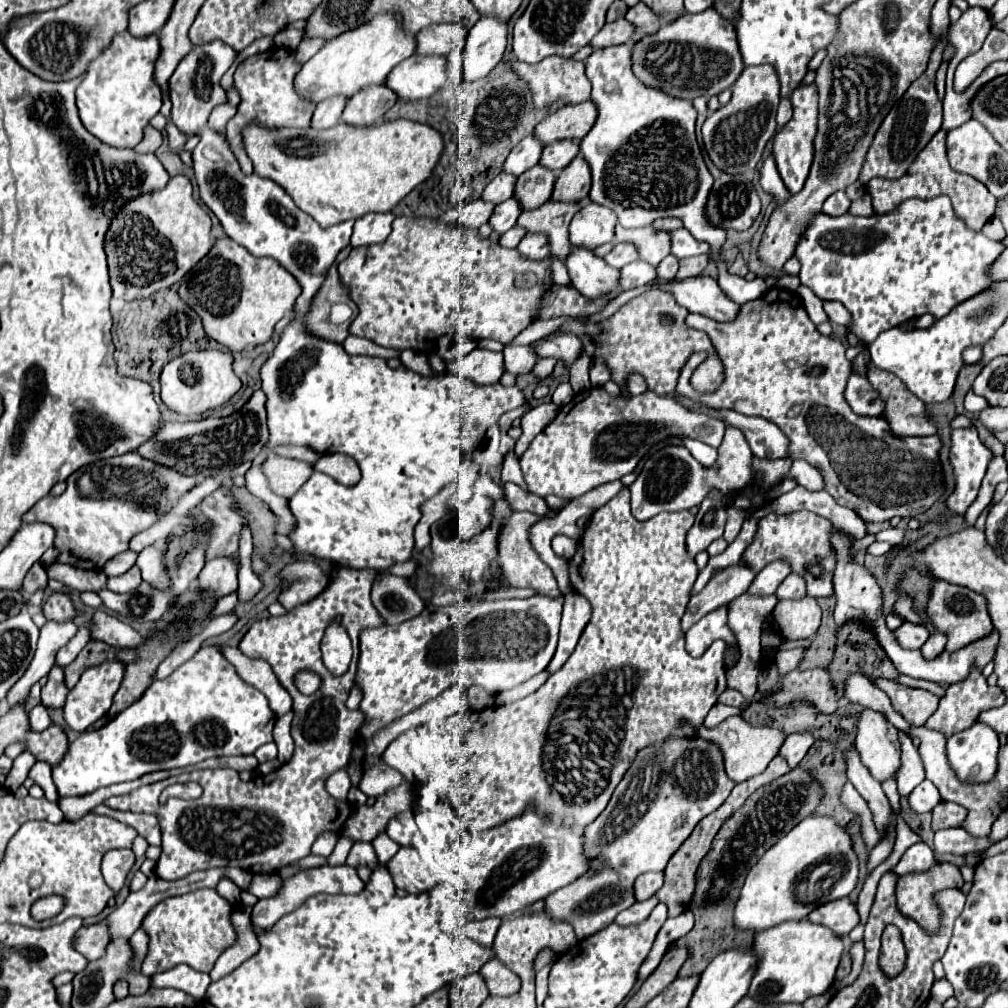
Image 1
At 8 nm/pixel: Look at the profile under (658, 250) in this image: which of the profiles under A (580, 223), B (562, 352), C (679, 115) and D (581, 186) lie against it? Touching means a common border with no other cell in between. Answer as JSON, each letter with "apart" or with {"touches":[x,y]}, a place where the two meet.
{"A":{"touches":[614,232]},"B":"apart","C":{"touches":[633,227]},"D":"apart"}

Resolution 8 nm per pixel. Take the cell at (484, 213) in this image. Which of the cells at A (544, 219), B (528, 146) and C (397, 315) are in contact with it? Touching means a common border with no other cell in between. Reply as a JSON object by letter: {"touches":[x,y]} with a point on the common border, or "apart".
{"A":"apart","B":"apart","C":{"touches":[469,227]}}

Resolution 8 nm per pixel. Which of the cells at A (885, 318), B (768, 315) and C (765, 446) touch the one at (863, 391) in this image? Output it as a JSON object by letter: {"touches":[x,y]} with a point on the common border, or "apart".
{"A":"apart","B":{"touches":[850,406]},"C":"apart"}

